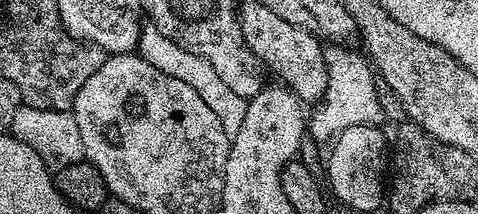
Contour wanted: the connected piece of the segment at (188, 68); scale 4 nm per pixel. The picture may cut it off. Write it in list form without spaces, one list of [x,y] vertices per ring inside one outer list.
[[[150,24],[140,29],[137,53],[149,64],[153,64],[153,68],[161,68],[165,76],[177,76],[177,80],[185,80],[185,84],[189,84],[189,88],[193,88],[193,92],[197,92],[197,96],[201,96],[201,100],[205,100],[205,104],[213,108],[217,120],[221,120],[221,128],[225,128],[229,136],[234,136],[239,131],[241,120],[245,120],[248,99],[237,96],[237,92],[233,92],[233,88],[229,88],[229,84],[225,84],[225,80],[217,76],[209,60],[198,58],[196,54],[190,54],[185,48],[173,44],[169,36],[165,36],[158,28]]]

